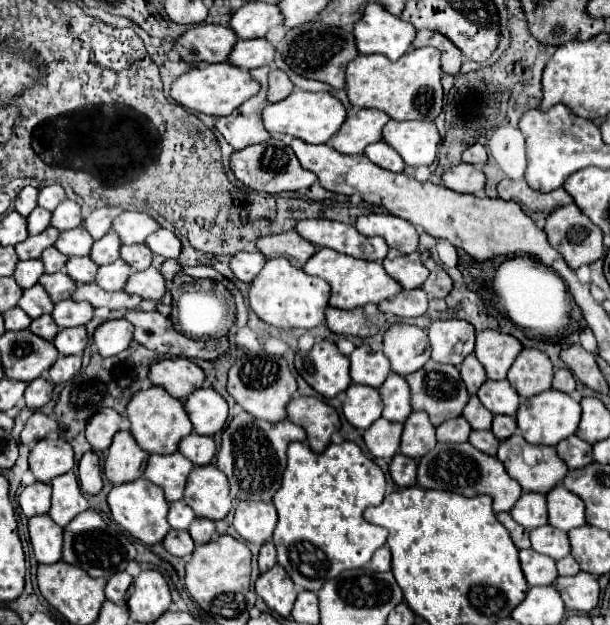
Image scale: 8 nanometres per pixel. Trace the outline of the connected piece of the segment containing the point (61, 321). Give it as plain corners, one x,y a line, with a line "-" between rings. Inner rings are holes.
76,300
60,302
60,304
56,304
56,308
52,312
52,318
60,328
76,326
76,324
70,324
70,322
88,324
92,320
92,316
94,316
94,306
86,304
86,302
76,302

